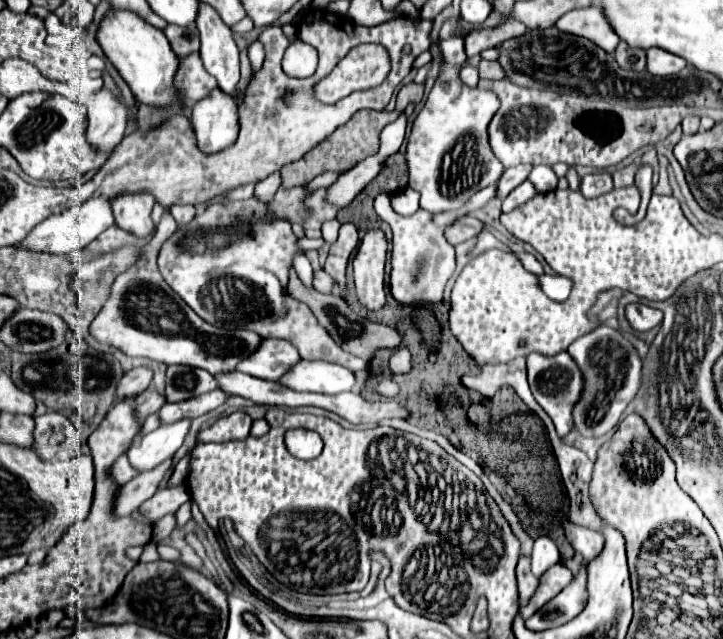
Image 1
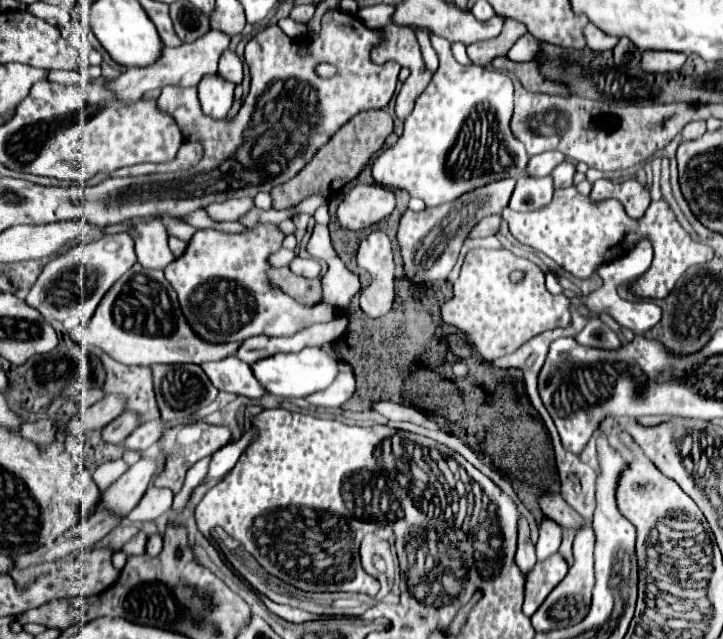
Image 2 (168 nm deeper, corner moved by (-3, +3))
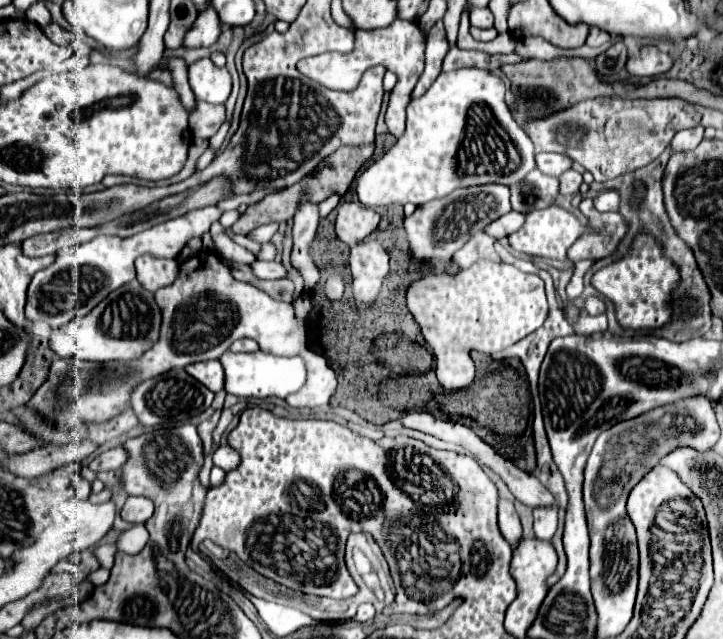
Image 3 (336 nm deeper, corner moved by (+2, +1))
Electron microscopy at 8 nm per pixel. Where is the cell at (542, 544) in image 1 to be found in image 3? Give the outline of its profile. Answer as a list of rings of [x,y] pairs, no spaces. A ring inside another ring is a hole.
[[[548,507],[548,509],[534,509],[534,533],[536,539],[540,541],[550,541],[556,533],[558,527],[558,517],[556,517],[556,509]]]

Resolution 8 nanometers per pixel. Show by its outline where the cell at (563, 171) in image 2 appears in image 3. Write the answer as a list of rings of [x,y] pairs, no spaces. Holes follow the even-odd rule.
[[[568,169],[558,179],[560,179],[560,193],[562,195],[574,195],[574,193],[578,193],[578,187],[582,183],[582,175],[578,171]]]

